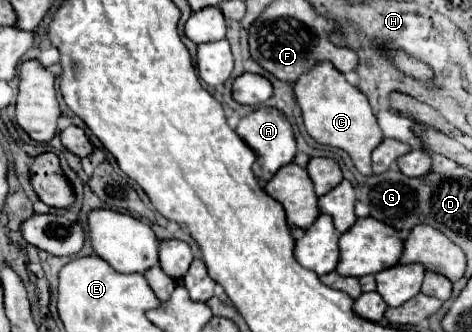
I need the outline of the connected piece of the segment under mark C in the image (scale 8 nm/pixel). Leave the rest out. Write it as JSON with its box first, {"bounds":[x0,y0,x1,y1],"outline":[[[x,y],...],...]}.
{"bounds":[294,63,384,175],"outline":[[[320,63],[308,75],[302,75],[294,83],[294,95],[302,109],[308,135],[322,145],[344,149],[362,175],[372,175],[372,151],[380,145],[384,135],[366,95],[350,85],[332,63]]]}

